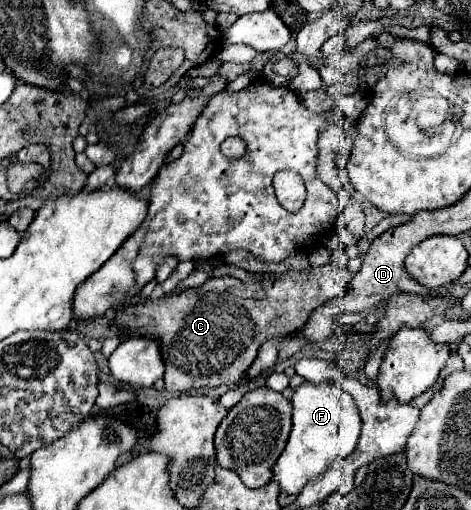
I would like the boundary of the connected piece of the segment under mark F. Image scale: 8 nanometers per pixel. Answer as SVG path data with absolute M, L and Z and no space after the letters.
M302 382L290 400L292 404L292 430L288 444L276 460L272 472L274 480L286 494L298 494L306 482L320 476L332 462L352 454L360 436L360 416L354 398L336 382Z

